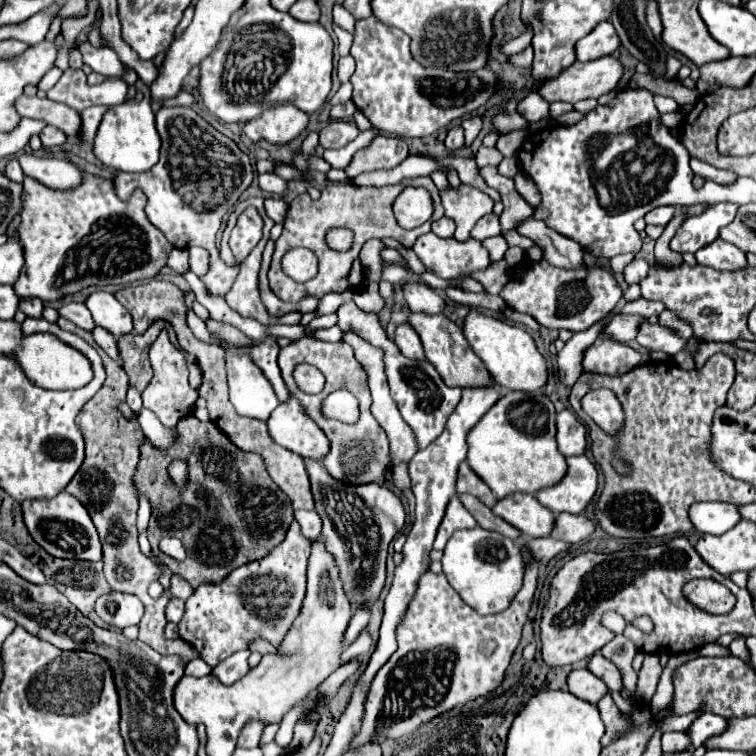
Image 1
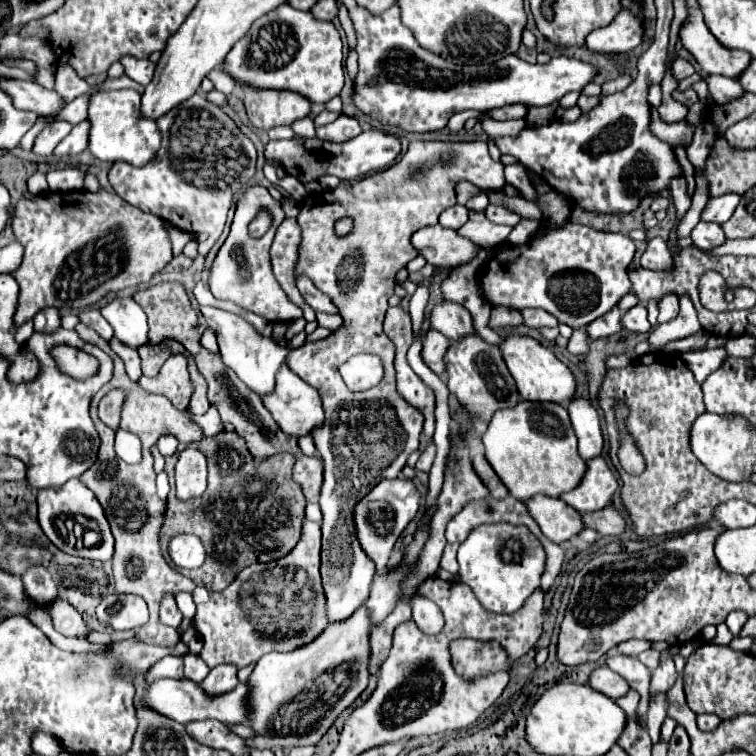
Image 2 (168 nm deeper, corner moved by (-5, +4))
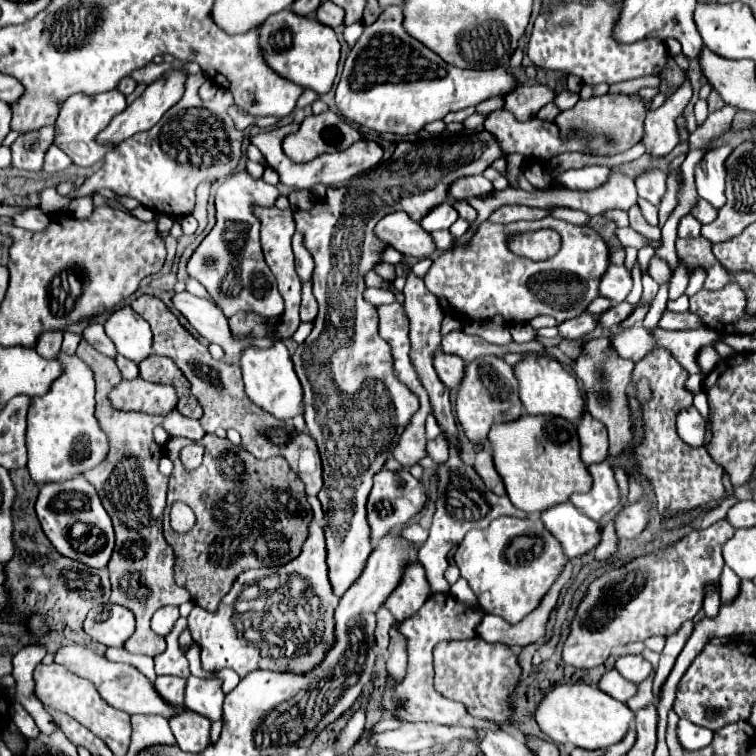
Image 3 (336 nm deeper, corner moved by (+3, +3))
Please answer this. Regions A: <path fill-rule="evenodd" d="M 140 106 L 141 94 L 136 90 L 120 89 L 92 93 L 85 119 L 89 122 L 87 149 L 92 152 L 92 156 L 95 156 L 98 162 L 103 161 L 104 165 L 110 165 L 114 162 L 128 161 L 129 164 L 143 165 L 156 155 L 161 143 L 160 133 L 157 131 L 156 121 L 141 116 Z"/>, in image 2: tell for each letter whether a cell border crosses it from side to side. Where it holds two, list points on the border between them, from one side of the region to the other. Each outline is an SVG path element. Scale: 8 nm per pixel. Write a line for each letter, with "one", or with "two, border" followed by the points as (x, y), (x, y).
A: one

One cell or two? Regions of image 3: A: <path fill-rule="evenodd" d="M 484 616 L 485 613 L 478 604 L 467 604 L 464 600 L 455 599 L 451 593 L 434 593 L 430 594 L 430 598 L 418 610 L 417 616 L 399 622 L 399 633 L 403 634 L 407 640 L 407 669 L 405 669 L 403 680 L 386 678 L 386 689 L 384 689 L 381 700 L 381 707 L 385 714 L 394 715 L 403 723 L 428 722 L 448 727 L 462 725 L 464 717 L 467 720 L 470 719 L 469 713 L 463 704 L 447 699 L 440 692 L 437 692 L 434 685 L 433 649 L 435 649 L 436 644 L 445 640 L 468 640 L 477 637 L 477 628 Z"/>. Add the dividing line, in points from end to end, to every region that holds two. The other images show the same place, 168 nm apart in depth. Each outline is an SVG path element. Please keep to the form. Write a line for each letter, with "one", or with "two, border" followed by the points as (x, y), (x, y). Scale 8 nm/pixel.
A: one

